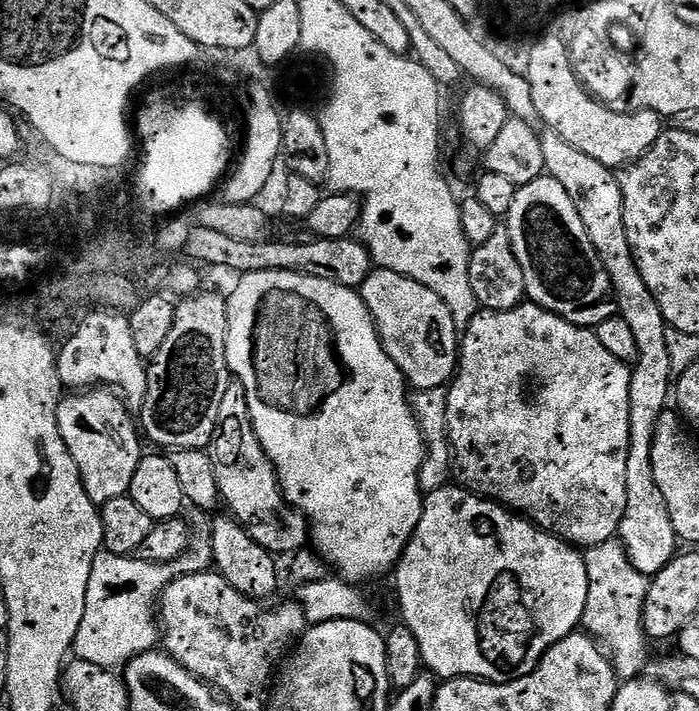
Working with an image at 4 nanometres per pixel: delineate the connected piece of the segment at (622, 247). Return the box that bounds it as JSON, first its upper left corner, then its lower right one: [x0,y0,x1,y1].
[540,131,678,578]

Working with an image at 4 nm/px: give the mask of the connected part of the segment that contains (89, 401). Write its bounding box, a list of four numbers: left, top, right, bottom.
[56,386,142,506]

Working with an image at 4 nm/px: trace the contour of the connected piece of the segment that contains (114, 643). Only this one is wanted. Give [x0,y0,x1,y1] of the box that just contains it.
[74,538,212,670]

